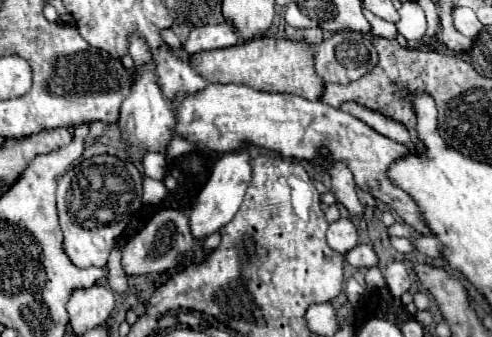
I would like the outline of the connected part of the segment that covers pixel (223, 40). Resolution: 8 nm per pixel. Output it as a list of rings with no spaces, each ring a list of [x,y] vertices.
[[[225,21],[225,23],[203,25],[203,27],[193,29],[183,47],[187,53],[193,55],[193,53],[201,53],[201,51],[231,47],[237,43],[241,43],[239,31],[235,31],[235,27],[229,21]]]

